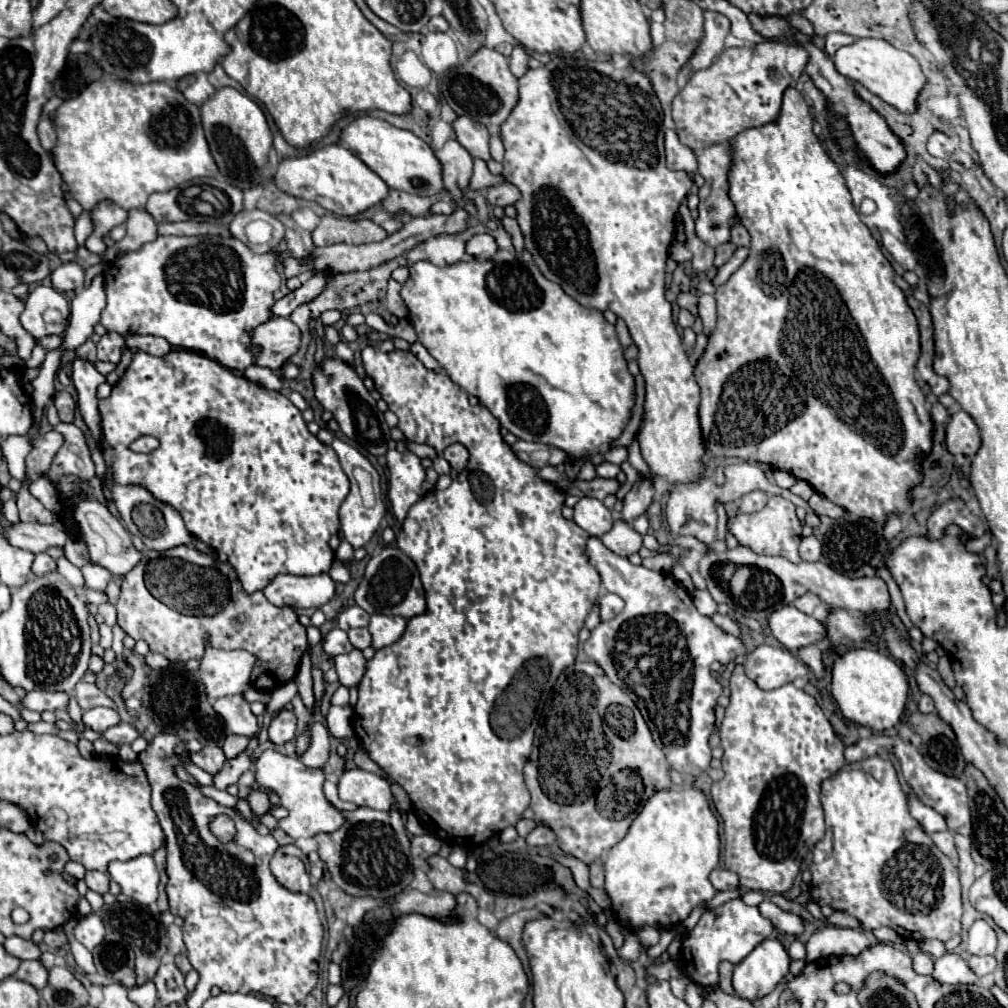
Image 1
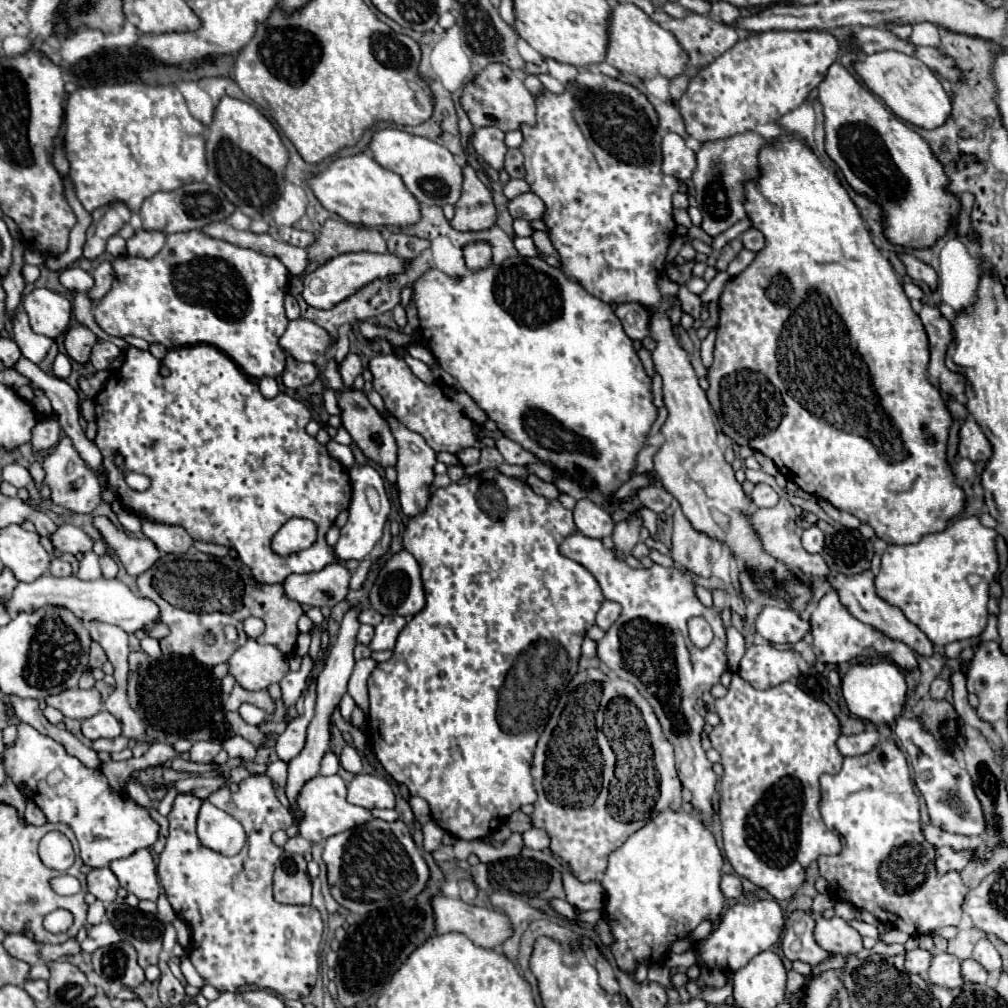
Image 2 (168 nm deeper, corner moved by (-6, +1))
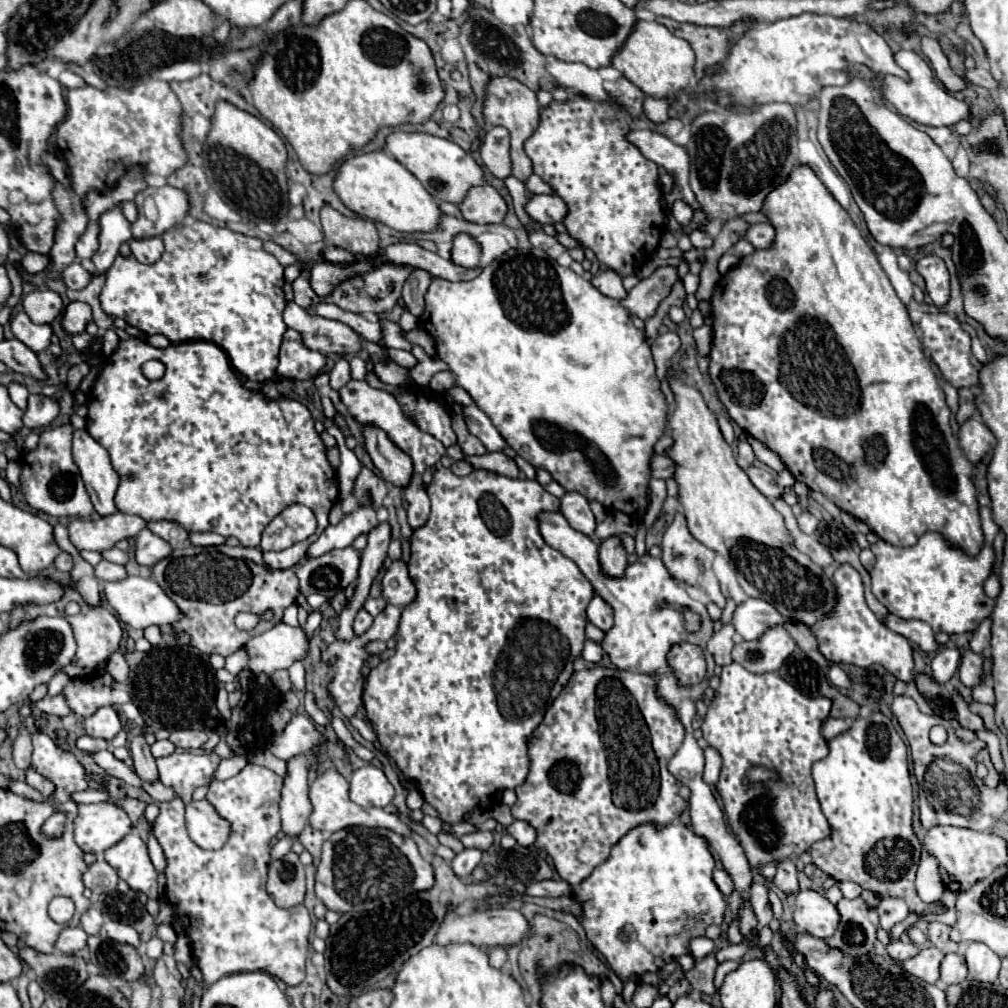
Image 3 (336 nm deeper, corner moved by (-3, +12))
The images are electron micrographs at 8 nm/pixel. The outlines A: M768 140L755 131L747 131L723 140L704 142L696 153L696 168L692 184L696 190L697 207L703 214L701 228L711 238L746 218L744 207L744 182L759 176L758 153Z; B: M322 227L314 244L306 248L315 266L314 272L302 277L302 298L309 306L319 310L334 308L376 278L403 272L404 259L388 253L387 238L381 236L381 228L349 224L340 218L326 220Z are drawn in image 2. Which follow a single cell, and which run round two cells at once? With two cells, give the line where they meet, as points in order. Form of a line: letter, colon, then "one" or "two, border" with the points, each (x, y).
A: one
B: two, border (387, 253), (373, 251), (346, 252), (334, 255), (315, 267)

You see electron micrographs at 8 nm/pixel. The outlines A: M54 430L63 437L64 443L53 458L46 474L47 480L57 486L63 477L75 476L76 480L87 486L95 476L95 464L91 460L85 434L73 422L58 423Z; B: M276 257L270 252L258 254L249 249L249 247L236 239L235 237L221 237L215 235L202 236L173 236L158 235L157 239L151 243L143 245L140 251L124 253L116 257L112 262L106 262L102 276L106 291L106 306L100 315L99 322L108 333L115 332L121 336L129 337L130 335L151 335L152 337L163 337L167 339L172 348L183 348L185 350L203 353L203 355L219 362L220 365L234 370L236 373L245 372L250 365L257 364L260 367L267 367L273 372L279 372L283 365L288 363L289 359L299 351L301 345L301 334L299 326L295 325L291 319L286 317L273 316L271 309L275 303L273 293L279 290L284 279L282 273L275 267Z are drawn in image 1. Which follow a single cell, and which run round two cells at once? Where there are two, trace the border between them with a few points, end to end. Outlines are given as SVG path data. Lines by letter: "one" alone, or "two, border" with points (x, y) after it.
A: one
B: two, border (273, 317), (260, 324), (252, 332), (252, 341), (259, 348), (255, 359), (256, 363)

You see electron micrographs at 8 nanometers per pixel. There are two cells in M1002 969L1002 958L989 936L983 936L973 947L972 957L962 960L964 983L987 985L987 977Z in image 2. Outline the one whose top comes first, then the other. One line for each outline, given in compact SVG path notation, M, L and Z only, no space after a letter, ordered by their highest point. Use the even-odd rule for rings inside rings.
M983 936L976 942L975 947L973 947L972 957L990 974L994 973L993 970L997 970L997 973L1002 969L1001 955L999 955L989 936Z
M973 957L962 960L961 972L963 973L964 983L975 983L987 985L987 977L991 978L992 974L985 971L981 964L978 964Z

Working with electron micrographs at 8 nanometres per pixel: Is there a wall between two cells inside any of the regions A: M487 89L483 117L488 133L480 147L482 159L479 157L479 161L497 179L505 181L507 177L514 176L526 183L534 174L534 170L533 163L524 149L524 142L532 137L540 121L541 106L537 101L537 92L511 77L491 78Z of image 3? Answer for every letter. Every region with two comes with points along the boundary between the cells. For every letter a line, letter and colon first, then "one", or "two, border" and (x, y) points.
A: two, border (488, 127), (499, 125), (509, 133), (510, 171), (512, 175)

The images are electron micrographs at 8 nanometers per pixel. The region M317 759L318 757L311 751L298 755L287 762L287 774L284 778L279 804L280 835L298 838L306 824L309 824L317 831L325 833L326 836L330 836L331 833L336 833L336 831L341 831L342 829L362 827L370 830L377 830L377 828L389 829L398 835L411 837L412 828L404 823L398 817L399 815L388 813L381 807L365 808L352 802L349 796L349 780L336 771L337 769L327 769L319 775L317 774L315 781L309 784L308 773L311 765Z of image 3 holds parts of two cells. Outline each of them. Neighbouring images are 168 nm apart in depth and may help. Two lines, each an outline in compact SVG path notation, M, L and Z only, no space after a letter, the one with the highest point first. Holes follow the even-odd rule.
M306 752L288 761L287 774L281 791L280 801L280 835L298 838L312 813L309 799L308 773L318 757L314 752Z
M335 768L327 769L319 775L317 774L315 781L309 784L309 799L313 807L310 818L308 818L309 825L317 831L322 831L326 836L342 829L362 827L370 830L389 829L398 835L411 837L412 828L404 823L398 817L399 815L388 813L381 807L365 808L352 802L349 796L349 780L336 770Z

